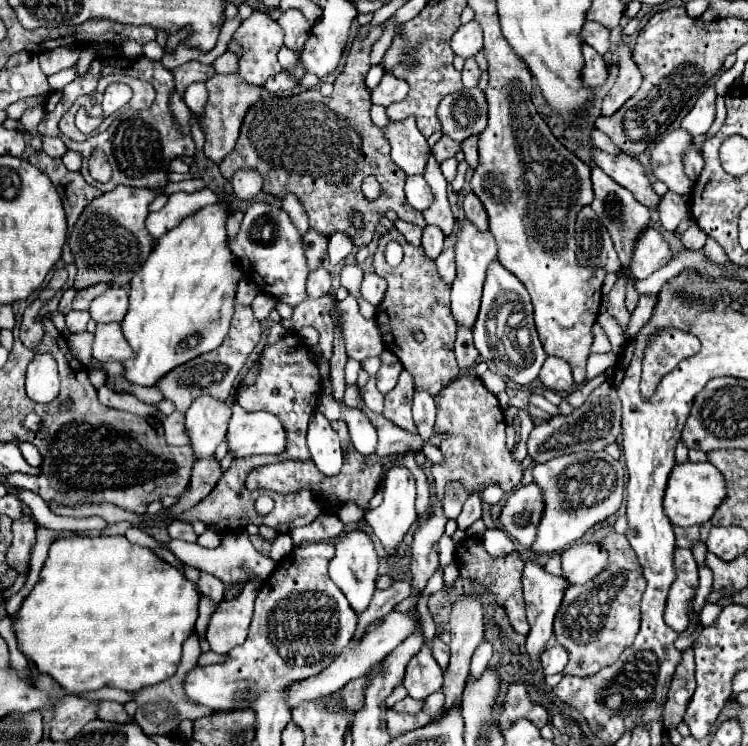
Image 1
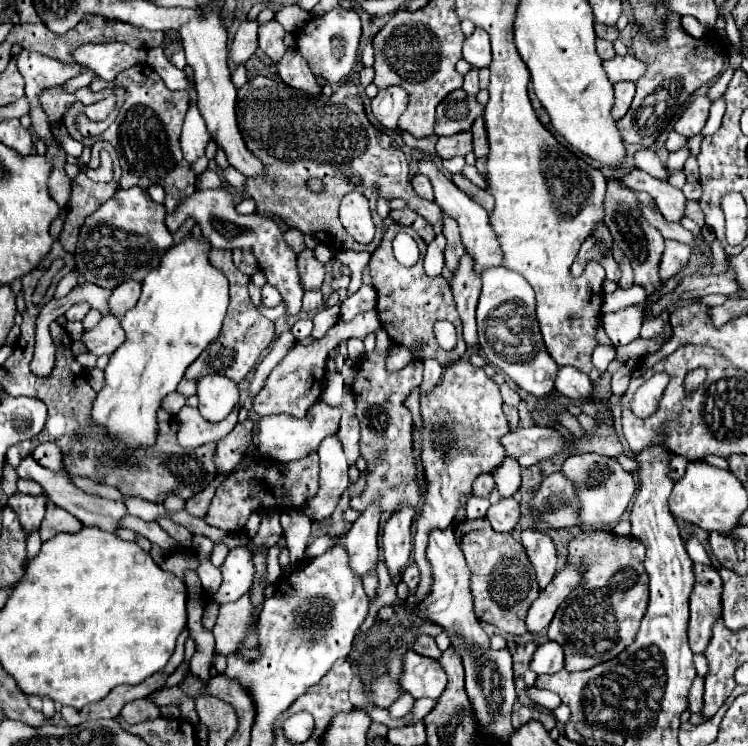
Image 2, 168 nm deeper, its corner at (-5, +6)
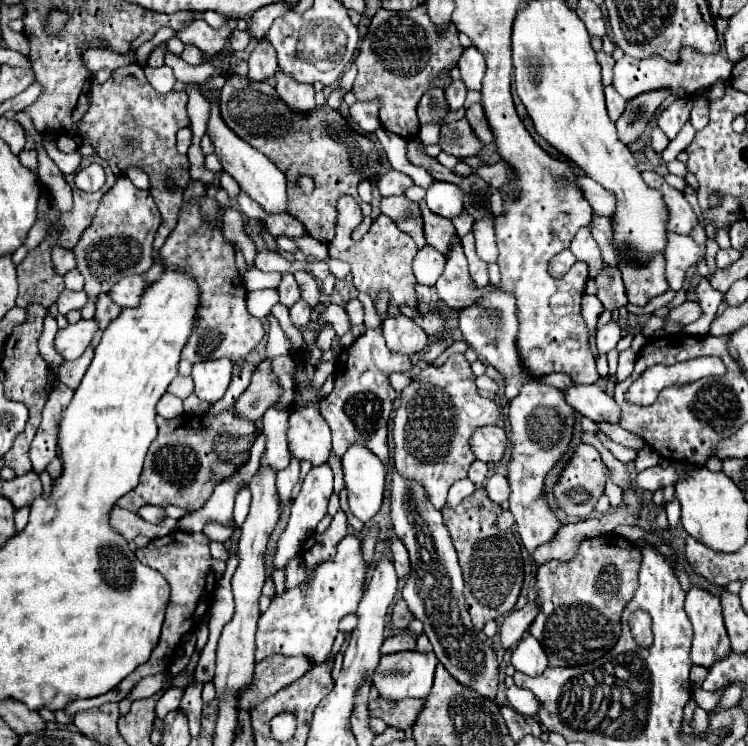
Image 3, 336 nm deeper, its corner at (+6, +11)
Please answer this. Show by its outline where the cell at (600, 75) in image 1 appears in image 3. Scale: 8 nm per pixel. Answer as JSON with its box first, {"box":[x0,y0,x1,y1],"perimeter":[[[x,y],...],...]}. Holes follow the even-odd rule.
{"box":[613,49,729,99],"perimeter":[[[685,49],[681,51],[681,59],[677,63],[665,61],[661,55],[653,55],[647,59],[633,59],[629,55],[623,55],[613,65],[613,87],[625,97],[633,99],[635,95],[641,95],[645,91],[667,87],[671,93],[679,97],[695,95],[699,89],[709,89],[717,79],[729,79],[729,59],[723,55],[713,53],[697,53],[697,49]]]}

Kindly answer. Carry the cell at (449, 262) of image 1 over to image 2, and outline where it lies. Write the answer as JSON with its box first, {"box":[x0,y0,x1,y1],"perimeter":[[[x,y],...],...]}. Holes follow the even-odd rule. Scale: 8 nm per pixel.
{"box":[450,254,480,346],"perimeter":[[[468,254],[462,256],[458,270],[450,278],[450,286],[464,326],[464,342],[476,346],[476,304],[480,296],[480,276],[476,274],[476,270],[472,270],[472,258],[468,258]]]}

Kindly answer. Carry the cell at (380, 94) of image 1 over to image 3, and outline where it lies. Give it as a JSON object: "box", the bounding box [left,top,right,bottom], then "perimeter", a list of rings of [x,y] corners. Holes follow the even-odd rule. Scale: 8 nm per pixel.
{"box":[349,99,381,133],"perimeter":[[[377,99],[357,101],[355,105],[349,107],[353,121],[361,127],[363,133],[373,133],[373,131],[377,131],[381,127],[379,109],[381,109],[381,101],[377,101]]]}

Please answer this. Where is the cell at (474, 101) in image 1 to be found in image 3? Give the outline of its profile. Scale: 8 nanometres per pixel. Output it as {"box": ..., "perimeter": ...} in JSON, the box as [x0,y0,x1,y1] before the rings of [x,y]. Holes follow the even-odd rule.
{"box":[417,87,449,125],"perimeter":[[[439,87],[425,93],[419,101],[419,107],[417,107],[417,115],[419,115],[421,125],[427,125],[427,123],[441,125],[441,121],[445,119],[447,113],[449,113],[449,103],[445,99],[445,91]]]}

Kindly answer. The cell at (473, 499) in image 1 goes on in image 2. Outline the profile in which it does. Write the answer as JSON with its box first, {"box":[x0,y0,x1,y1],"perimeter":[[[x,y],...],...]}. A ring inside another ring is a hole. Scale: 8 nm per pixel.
{"box":[474,474,494,496],"perimeter":[[[482,474],[482,476],[476,478],[476,482],[474,482],[474,496],[490,496],[492,490],[494,490],[492,474]]]}

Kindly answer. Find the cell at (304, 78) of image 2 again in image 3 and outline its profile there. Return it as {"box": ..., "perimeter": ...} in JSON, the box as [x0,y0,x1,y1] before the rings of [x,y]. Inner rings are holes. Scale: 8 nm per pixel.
{"box":[275,69,315,111],"perimeter":[[[281,69],[275,71],[275,79],[277,79],[277,93],[289,107],[299,111],[309,111],[315,107],[313,85],[299,83]]]}

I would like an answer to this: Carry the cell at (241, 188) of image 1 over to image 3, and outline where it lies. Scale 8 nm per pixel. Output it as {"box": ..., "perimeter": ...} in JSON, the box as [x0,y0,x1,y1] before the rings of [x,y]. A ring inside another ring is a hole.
{"box":[223,207,255,265],"perimeter":[[[227,207],[223,215],[223,235],[237,251],[243,253],[247,265],[253,265],[255,245],[253,239],[241,229],[241,223],[243,223],[243,213],[237,211],[235,207]]]}

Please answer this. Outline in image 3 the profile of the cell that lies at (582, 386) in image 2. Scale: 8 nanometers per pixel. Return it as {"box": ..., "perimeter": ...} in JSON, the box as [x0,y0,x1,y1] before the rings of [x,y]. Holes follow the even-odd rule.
{"box":[563,383,619,423],"perimeter":[[[573,383],[571,387],[563,389],[563,395],[565,395],[565,401],[573,405],[573,409],[579,415],[585,415],[593,421],[617,423],[617,417],[619,417],[617,403],[597,385]]]}

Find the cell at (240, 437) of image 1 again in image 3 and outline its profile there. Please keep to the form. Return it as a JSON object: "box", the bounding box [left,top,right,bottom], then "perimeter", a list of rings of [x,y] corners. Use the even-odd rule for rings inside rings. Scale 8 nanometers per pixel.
{"box":[287,377,333,465],"perimeter":[[[333,377],[325,381],[321,389],[317,389],[317,397],[309,401],[305,407],[293,409],[289,417],[287,429],[287,445],[289,453],[297,459],[307,459],[313,465],[321,465],[329,459],[331,451],[331,433],[327,421],[319,413],[319,405],[333,391]]]}

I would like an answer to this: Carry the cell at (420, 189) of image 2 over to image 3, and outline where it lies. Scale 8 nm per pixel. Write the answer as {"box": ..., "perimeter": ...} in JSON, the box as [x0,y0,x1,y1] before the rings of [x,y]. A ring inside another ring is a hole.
{"box":[379,171,413,197],"perimeter":[[[387,171],[379,177],[379,193],[383,197],[395,197],[395,195],[403,195],[409,187],[413,187],[413,179],[405,173],[399,171]]]}

